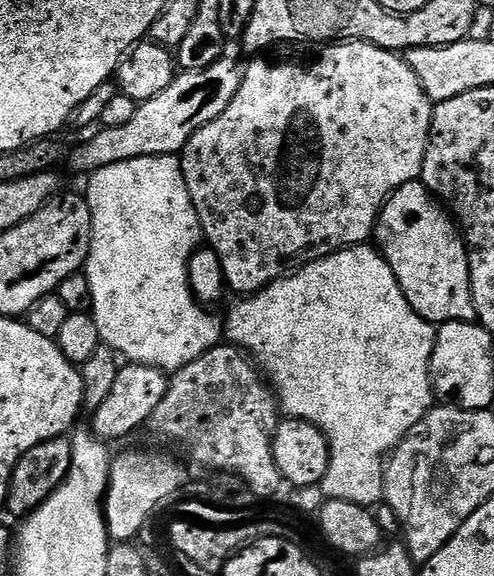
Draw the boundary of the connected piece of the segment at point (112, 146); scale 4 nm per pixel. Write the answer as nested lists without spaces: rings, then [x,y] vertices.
[[[231,56],[219,58],[210,64],[210,68],[177,73],[166,92],[158,92],[154,100],[146,100],[137,105],[134,120],[119,128],[97,129],[93,138],[88,138],[77,146],[73,145],[67,155],[66,165],[76,174],[91,176],[102,168],[110,168],[110,164],[122,164],[122,160],[134,160],[142,156],[179,155],[194,132],[230,108],[230,100],[234,100],[243,79],[242,66]]]

